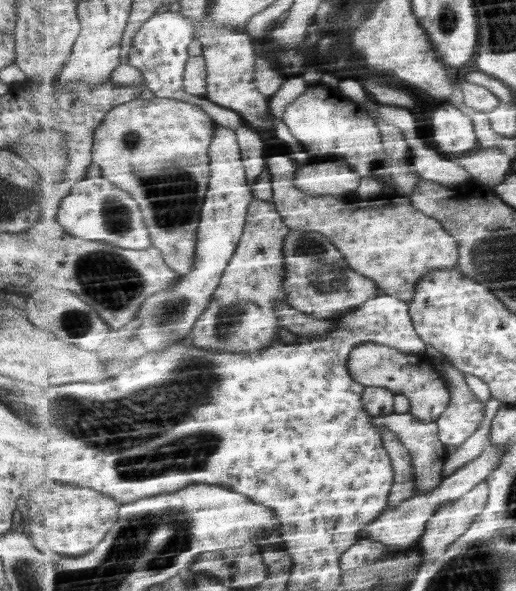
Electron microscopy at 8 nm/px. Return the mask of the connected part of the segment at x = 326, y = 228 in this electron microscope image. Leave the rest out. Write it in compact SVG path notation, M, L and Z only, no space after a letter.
M278 153L268 157L267 168L273 176L274 201L291 230L320 232L348 257L356 272L376 280L380 288L400 300L414 302L416 288L424 276L434 270L457 268L460 242L432 216L415 207L408 195L379 197L370 204L352 205L338 196L314 196L296 185L300 164L294 156Z

